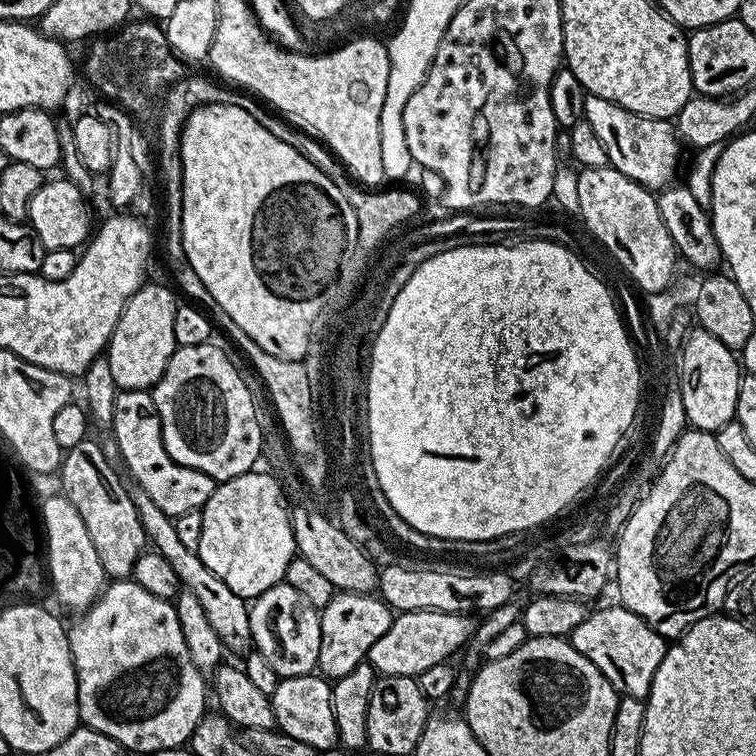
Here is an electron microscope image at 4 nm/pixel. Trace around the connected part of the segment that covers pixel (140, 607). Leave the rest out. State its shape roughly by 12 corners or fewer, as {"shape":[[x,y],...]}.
{"shape":[[112,580],[67,629],[79,723],[187,745],[206,680],[175,607]]}

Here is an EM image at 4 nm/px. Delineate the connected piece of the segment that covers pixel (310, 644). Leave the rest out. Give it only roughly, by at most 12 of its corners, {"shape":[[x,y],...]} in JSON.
{"shape":[[294,586],[251,601],[255,651],[282,678],[318,665],[320,612]]}

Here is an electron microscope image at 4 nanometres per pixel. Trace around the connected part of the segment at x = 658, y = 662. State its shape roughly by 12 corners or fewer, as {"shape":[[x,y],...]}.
{"shape":[[623,606],[589,611],[578,654],[647,697],[669,641]]}

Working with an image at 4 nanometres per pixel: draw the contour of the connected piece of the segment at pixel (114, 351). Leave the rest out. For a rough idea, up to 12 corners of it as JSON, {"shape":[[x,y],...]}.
{"shape":[[146,282],[106,349],[117,389],[156,387],[178,347],[178,297]]}

